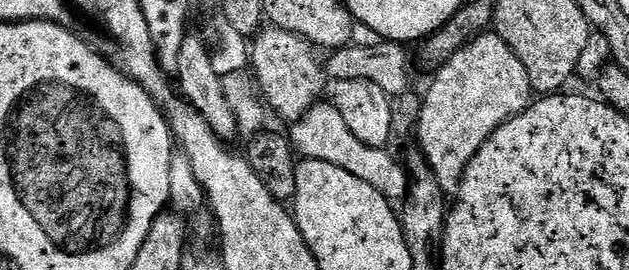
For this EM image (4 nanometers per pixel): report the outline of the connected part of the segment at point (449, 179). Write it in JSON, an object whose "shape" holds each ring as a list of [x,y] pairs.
{"shape":[[[483,32],[461,46],[443,66],[437,67],[435,74],[438,75],[427,88],[422,111],[418,114],[417,149],[432,168],[443,191],[454,192],[462,183],[462,173],[466,171],[466,166],[478,149],[494,135],[503,122],[531,105],[532,83],[522,61],[512,52],[512,48],[508,48],[505,40],[493,32]]]}

